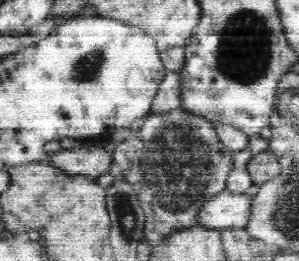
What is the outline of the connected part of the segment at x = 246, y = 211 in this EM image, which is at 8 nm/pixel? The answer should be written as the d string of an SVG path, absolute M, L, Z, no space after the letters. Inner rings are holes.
M226 188L219 195L214 196L211 200L201 207L196 219L199 224L206 229L246 228L251 216L252 197L245 193L229 192Z

